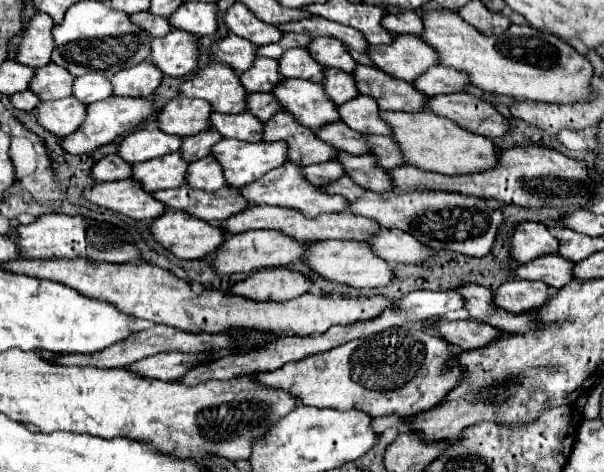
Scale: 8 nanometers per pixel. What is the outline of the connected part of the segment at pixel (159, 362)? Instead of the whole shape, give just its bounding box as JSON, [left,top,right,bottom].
[130,352,196,380]

